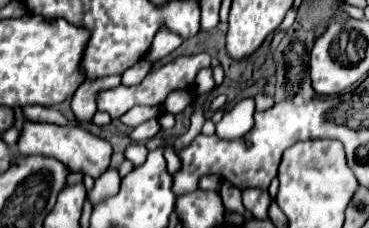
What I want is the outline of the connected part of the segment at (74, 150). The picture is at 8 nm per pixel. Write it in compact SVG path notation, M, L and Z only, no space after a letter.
M30 120L24 122L24 128L20 132L16 146L22 156L54 156L60 162L64 162L68 170L84 172L84 174L90 174L92 178L98 178L100 174L104 174L104 170L108 170L110 154L112 154L112 148L106 140L92 136L82 126L74 126L74 124L58 126L48 122L30 122Z

